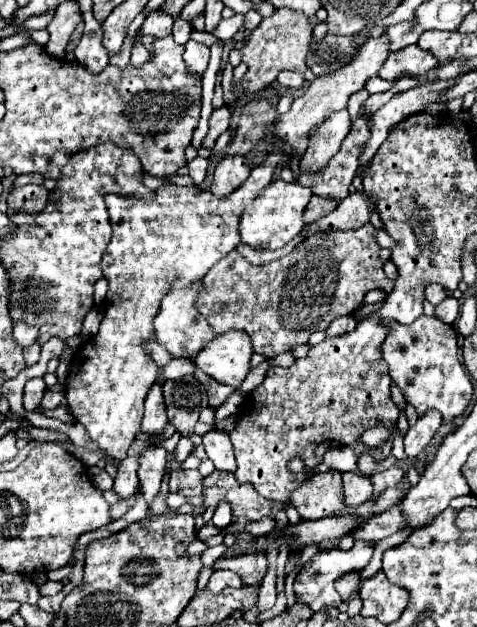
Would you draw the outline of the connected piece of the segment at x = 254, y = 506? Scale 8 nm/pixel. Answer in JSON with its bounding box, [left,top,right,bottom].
[203,471,283,521]

